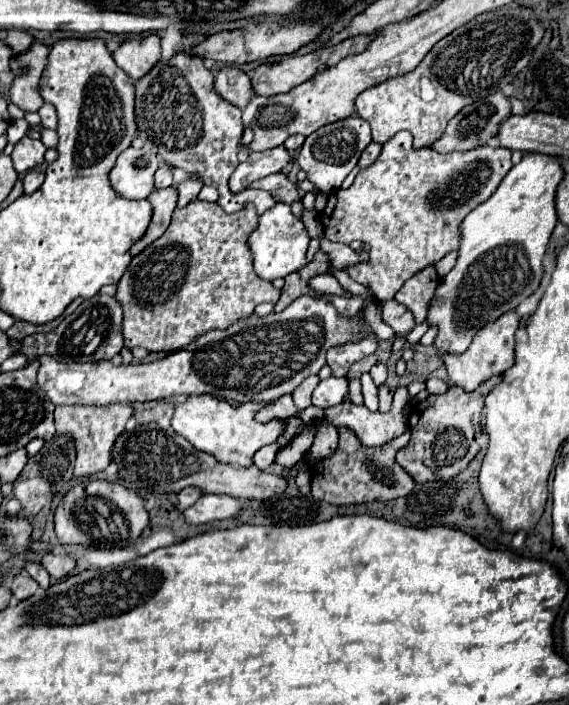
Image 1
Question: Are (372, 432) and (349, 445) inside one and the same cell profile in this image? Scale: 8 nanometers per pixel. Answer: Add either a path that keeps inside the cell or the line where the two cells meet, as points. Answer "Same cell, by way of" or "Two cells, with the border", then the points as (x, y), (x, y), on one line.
Two cells, with the border (338, 428), (345, 427), (353, 430), (360, 443), (367, 448), (381, 447), (388, 441), (403, 435), (407, 428)

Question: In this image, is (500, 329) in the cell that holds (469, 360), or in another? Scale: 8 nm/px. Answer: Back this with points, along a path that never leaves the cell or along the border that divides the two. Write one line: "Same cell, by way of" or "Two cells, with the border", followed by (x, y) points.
Same cell, by way of (480, 340)

